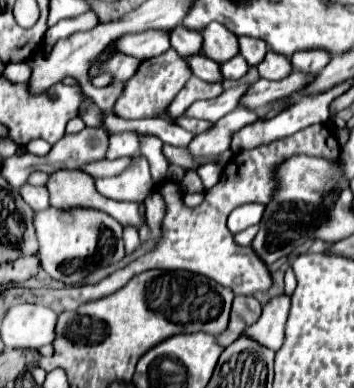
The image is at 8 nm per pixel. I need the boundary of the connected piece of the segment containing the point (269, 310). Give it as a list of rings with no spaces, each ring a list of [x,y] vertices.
[[[284,294],[284,296],[272,298],[266,306],[262,306],[262,316],[258,318],[258,322],[248,326],[244,334],[252,336],[256,342],[260,342],[266,348],[280,350],[284,342],[288,312],[290,312],[290,296]]]

